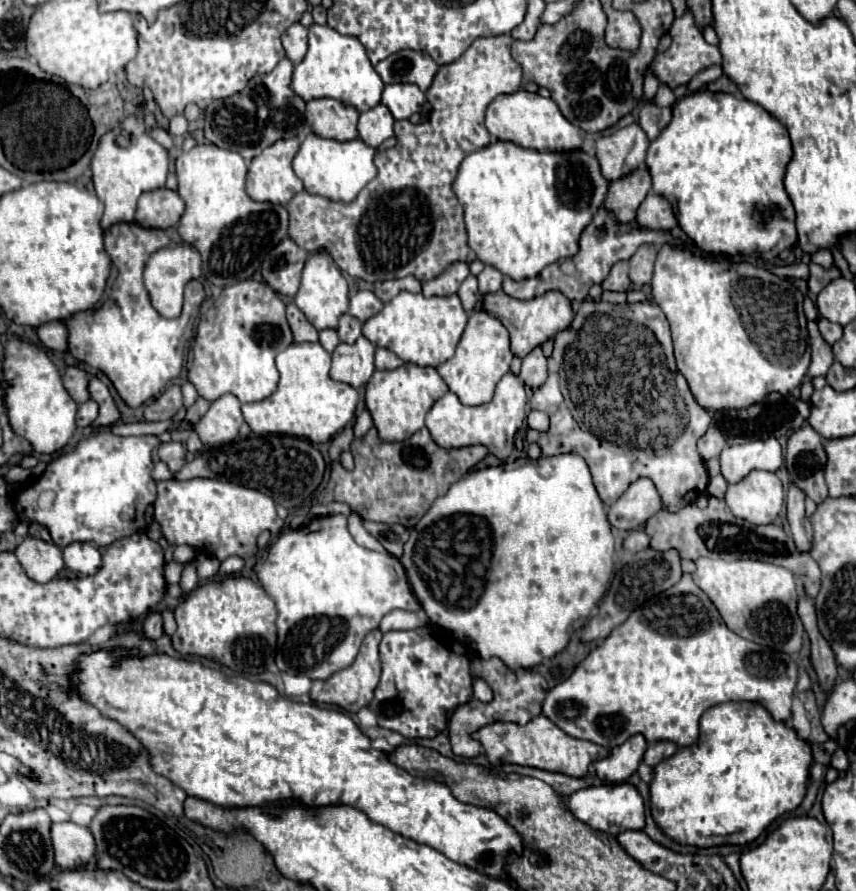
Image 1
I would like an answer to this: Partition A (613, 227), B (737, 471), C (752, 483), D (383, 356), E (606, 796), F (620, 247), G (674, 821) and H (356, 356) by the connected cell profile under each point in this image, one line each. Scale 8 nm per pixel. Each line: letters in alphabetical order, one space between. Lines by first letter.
A F
B
C
D
E
G
H

